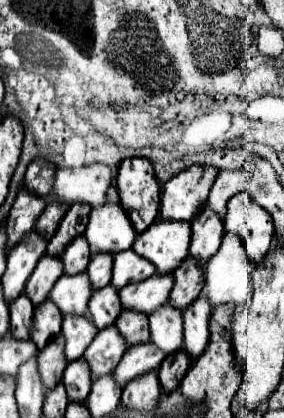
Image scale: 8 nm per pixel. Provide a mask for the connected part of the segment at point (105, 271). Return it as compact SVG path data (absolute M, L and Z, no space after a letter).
M100 253L100 255L94 255L88 269L86 269L88 277L90 277L90 285L94 291L110 285L110 279L112 279L112 257Z

